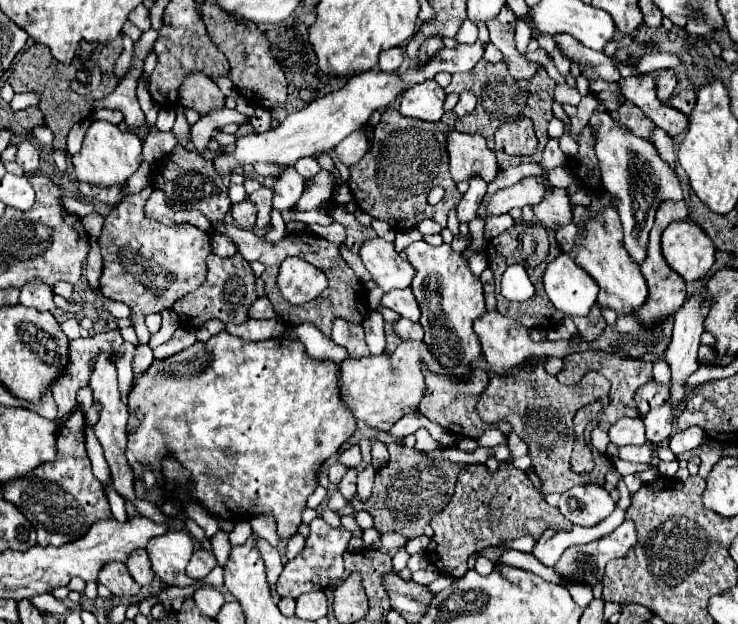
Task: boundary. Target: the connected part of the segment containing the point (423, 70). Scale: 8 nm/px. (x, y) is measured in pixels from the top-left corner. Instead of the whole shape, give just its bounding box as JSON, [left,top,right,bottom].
[213,40,485,174]

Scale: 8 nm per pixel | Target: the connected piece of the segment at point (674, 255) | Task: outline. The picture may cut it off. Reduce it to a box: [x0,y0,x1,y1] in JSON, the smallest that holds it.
[661,222,715,280]

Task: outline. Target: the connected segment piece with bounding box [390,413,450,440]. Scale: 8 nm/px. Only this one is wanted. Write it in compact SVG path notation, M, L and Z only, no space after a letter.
M411 413L399 419L391 428L390 434L398 440L402 440L403 437L414 434L419 428L425 428L429 432L450 432L446 428L429 421L421 413Z

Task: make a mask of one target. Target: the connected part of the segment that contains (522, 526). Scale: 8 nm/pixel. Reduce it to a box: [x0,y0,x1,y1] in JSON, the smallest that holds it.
[427,464,573,578]

